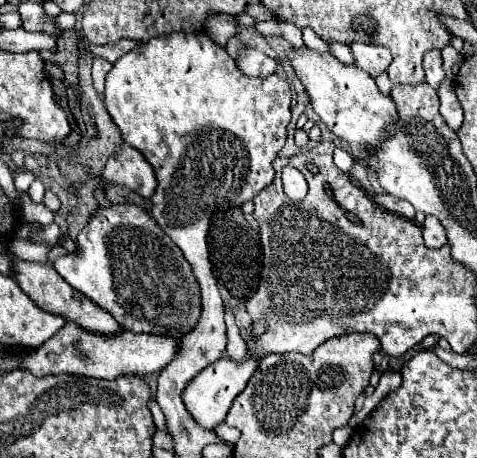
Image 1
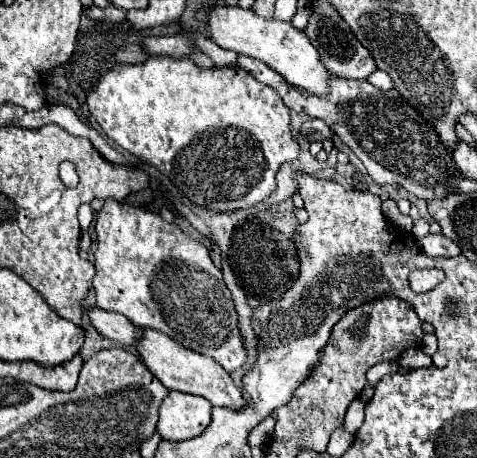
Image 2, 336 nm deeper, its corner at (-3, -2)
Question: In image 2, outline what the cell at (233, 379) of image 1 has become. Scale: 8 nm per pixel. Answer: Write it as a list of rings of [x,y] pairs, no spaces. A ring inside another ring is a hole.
[[[170,391],[158,411],[156,431],[166,441],[186,441],[210,423],[212,405],[202,397]]]

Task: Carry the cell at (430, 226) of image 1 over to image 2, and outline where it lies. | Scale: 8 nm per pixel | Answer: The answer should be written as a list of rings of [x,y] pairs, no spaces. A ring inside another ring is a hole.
[[[426,235],[426,237],[418,239],[418,247],[428,257],[448,259],[448,257],[458,257],[460,255],[460,247],[452,239],[444,237],[444,235]]]

